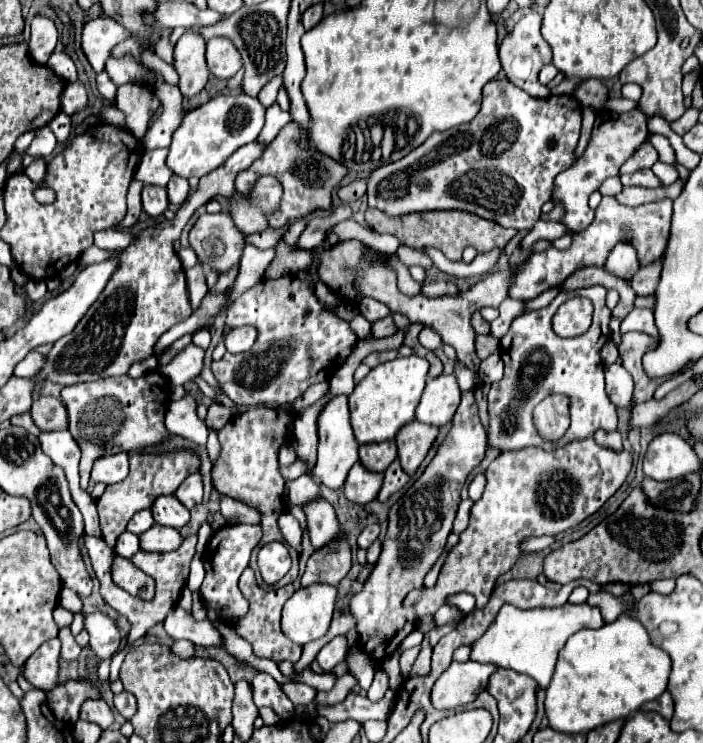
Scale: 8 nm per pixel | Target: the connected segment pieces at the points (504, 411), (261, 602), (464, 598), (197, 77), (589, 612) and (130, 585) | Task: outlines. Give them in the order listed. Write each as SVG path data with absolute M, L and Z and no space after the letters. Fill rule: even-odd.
M590 286L590 288L580 288L580 290L572 290L572 292L560 292L546 308L540 308L536 312L526 312L520 318L516 318L508 330L508 334L500 340L500 348L502 348L502 360L504 360L504 378L494 382L490 392L488 392L488 448L494 448L498 452L512 452L512 450L520 450L526 446L540 446L540 448L558 448L564 446L572 440L580 440L580 438L588 438L594 436L596 430L616 430L618 418L616 418L616 406L610 402L606 390L604 390L604 362L600 358L600 350L602 346L610 340L610 330L608 330L608 316L612 314L606 304L604 304L604 296L606 290L602 286ZM574 296L584 296L588 300L592 300L594 304L594 322L590 326L590 330L578 338L560 338L556 336L556 332L552 330L552 316L556 314L558 306L564 304L568 298ZM550 394L566 394L570 396L570 416L572 416L572 424L566 430L566 434L556 440L556 442L548 442L539 435L534 422L532 422L532 410L538 402L542 402L546 396Z
M246 568L246 570L242 572L238 586L240 586L240 592L244 594L244 598L248 600L250 608L248 608L246 616L238 620L236 632L238 632L244 640L248 640L248 642L252 644L256 656L260 656L260 658L270 658L270 660L274 660L276 664L282 662L282 660L296 662L296 660L300 658L300 654L302 654L302 648L300 648L298 644L292 644L292 642L282 634L282 630L280 630L280 612L282 612L284 602L292 596L294 586L288 584L288 586L282 586L282 588L276 588L276 590L266 592L266 590L262 590L262 588L256 584L252 568Z
M468 593L455 594L448 597L448 604L459 607L464 614L470 613L475 609L475 598Z
M186 30L182 38L176 42L174 60L176 72L180 74L180 92L186 98L200 94L200 90L208 82L208 68L206 68L206 40L198 30Z
M510 604L502 606L490 628L470 644L470 660L480 664L494 664L498 668L510 668L520 674L532 676L540 688L550 684L558 652L564 648L566 640L582 628L604 626L598 608L588 604L564 604L558 608L534 608L520 610Z
M120 556L114 558L112 580L114 580L114 584L118 584L128 594L138 596L142 600L150 600L154 596L154 580L148 574L140 572L126 558L120 558Z

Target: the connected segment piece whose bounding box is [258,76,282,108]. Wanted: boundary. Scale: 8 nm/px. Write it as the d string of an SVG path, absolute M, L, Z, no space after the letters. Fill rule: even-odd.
M276 76L276 78L272 78L272 80L262 88L258 100L260 100L260 104L262 104L264 108L270 108L270 106L276 102L276 94L278 94L280 86L282 86L282 78Z

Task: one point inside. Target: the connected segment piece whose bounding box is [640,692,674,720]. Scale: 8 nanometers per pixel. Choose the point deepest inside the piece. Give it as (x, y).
(664, 706)

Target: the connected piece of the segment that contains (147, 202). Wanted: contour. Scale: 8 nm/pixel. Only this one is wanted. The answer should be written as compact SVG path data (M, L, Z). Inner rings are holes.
M144 186L142 190L142 206L144 212L152 218L162 216L164 210L168 208L168 198L166 198L166 188L152 188L152 186Z

